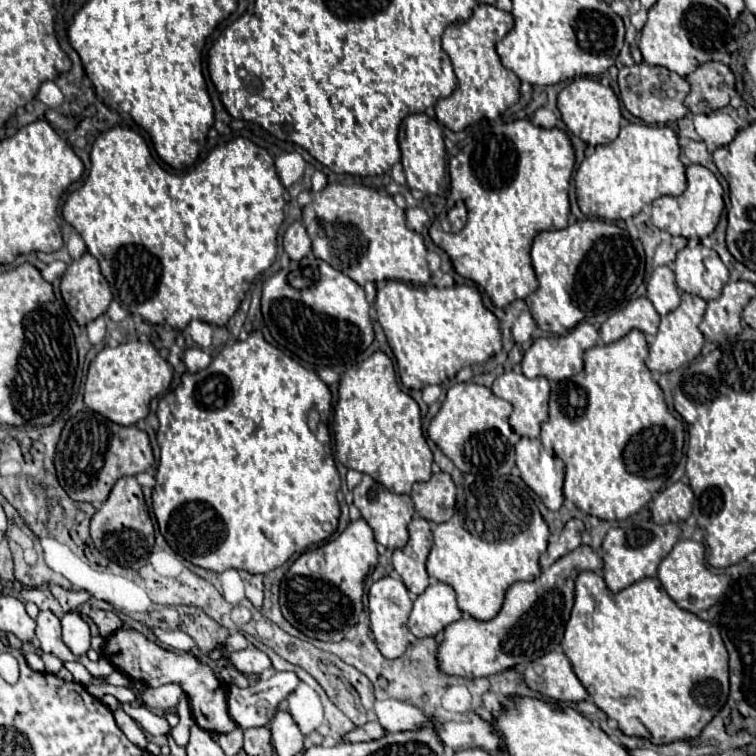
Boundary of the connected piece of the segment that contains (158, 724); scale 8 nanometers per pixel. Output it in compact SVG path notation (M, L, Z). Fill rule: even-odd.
M126 705L126 713L136 719L144 731L148 731L150 735L168 735L170 733L170 725L164 717L158 717L156 713L152 713L146 707L130 707Z

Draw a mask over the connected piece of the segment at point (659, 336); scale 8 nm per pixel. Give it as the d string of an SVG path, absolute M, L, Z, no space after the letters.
M682 293L682 303L678 309L670 311L668 315L664 315L660 319L660 327L658 333L654 337L654 343L650 345L650 355L646 359L646 365L650 371L658 371L658 373L668 373L674 371L678 367L682 367L684 363L692 361L696 355L700 355L702 345L704 345L704 335L700 333L698 325L704 317L706 311L706 301L688 293Z

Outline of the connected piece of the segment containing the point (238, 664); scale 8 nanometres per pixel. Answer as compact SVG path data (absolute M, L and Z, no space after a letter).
M246 647L242 651L232 651L226 659L242 673L256 673L260 675L264 669L270 667L270 659L256 647Z

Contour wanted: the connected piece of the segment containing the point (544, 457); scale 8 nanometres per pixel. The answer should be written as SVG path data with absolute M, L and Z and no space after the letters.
M520 439L516 443L516 465L522 481L542 499L550 511L558 511L564 503L564 463L546 453L538 439Z

